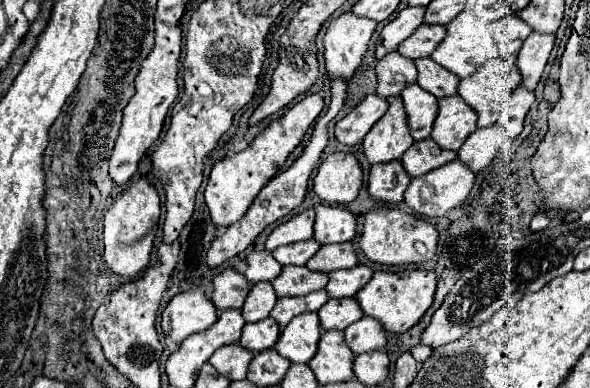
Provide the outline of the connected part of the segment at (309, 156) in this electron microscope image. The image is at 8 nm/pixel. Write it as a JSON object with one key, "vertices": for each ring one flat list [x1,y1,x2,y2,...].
{"vertices":[[331,79,331,103,329,103,329,109,327,109,327,113,325,113,323,117,319,117,319,121,317,121,317,125,315,125,315,129,313,129,313,133,311,133,311,139,309,139,309,143,305,145,303,153,295,159,295,163,293,163,289,169,285,169,283,173,277,173,277,175,259,191,259,195,255,197,253,205,247,209,247,213,245,213,239,221,235,221,233,225,229,225,229,227,225,229,225,233,213,241,213,245,211,245,209,253,207,253,207,265,209,265,209,267,219,267,221,263,225,263,225,261,229,261,231,257,239,255,241,251,245,251,245,249,253,243,253,239,255,239,265,227,269,227,271,223,279,221,281,217,285,217,289,211,293,211,297,205,303,203,303,197,305,197,305,193,307,193,307,183,309,183,311,171,313,171,315,163,319,161,319,157,321,157,321,153,323,153,323,149,327,147,327,141,329,141,329,137,327,137,327,123,329,123,329,121,339,113,339,109,343,107,345,91,347,91,347,81,343,81,343,79]]}

